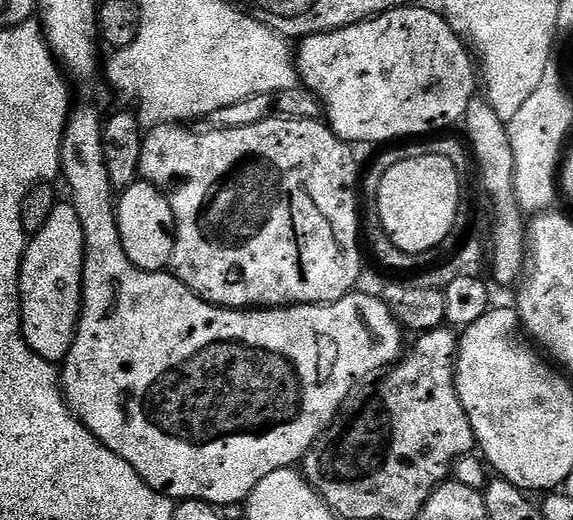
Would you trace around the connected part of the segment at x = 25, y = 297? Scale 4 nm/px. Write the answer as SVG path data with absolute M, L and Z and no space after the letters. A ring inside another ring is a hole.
M65 200L58 201L47 224L28 239L21 261L21 335L27 340L31 352L43 360L60 364L77 335L77 321L81 318L83 291L83 264L85 241L79 212Z

